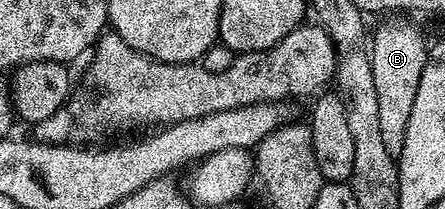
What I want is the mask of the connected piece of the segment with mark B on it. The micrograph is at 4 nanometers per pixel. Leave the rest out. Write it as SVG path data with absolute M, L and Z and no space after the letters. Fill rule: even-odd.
M383 23L375 31L375 36L369 39L369 54L371 56L371 64L373 65L373 85L377 85L377 106L379 113L379 127L381 129L381 138L385 144L385 149L389 149L389 153L396 157L401 153L401 149L405 145L405 132L409 129L409 116L413 114L413 100L417 98L417 85L421 85L421 73L427 64L427 56L429 54L428 40L423 40L423 35L411 23Z

